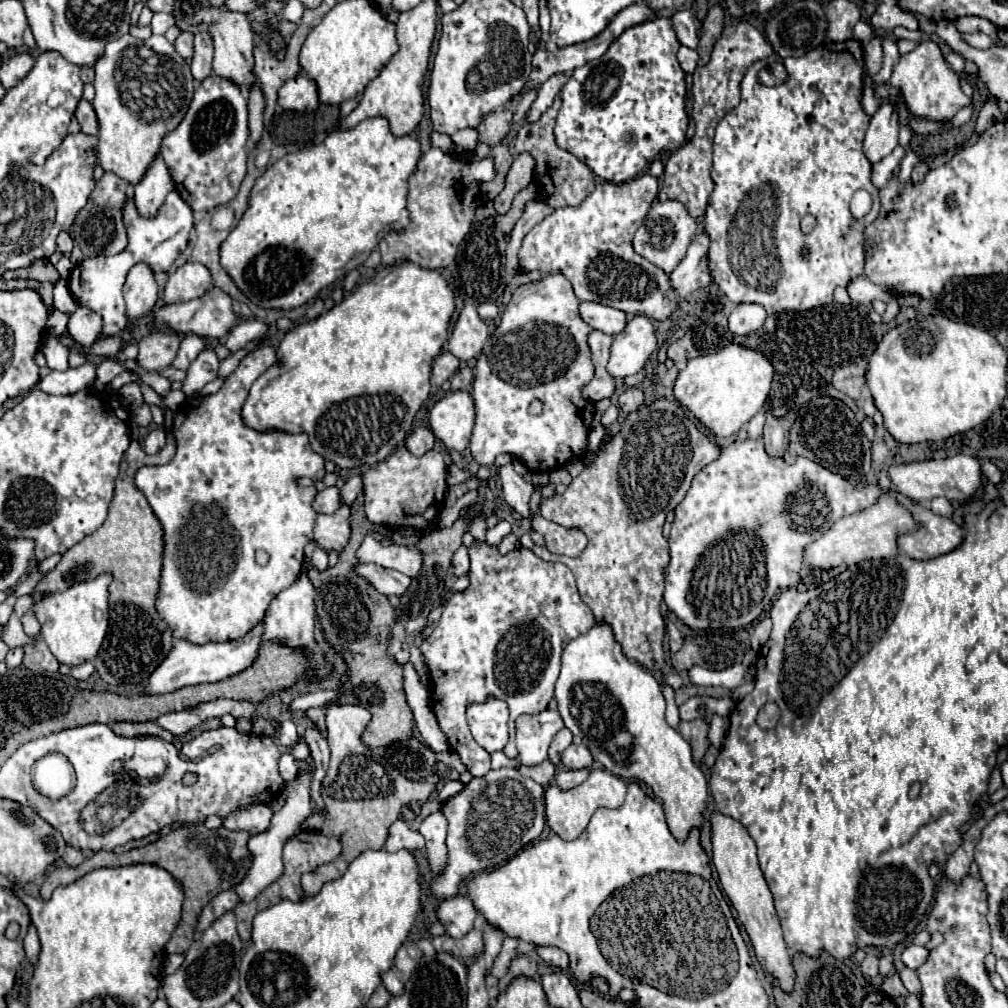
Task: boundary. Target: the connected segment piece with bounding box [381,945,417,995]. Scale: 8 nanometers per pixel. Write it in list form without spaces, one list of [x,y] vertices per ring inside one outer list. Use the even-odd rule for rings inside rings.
[[[403,945],[395,957],[395,963],[389,971],[381,973],[381,981],[385,985],[385,989],[391,993],[391,995],[401,995],[403,993],[403,987],[407,983],[407,979],[411,977],[413,969],[417,967],[417,961],[411,959],[411,955],[407,953],[407,945]]]

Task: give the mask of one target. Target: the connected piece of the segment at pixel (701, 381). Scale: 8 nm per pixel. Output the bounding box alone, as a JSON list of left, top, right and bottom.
[673,343,773,437]

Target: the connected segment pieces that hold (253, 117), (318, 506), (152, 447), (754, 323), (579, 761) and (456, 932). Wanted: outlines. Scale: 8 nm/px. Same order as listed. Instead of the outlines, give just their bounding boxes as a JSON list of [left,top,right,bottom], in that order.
[[247,81,265,143],[313,487,341,513],[143,427,165,455],[729,303,767,335],[561,743,593,767],[437,897,477,939]]

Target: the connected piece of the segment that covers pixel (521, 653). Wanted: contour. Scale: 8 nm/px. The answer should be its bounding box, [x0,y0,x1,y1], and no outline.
[421,541,595,777]

